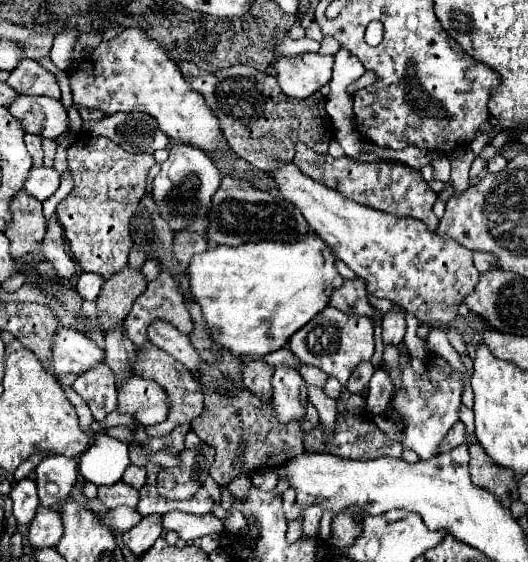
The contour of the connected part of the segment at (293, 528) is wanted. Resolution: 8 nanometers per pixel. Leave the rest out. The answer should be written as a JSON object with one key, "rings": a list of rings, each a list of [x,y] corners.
{"rings":[[[306,507],[302,508],[302,515],[294,520],[288,523],[288,530],[286,534],[287,541],[289,543],[294,543],[298,539],[300,539],[302,535],[302,521],[303,521],[303,512]]]}

